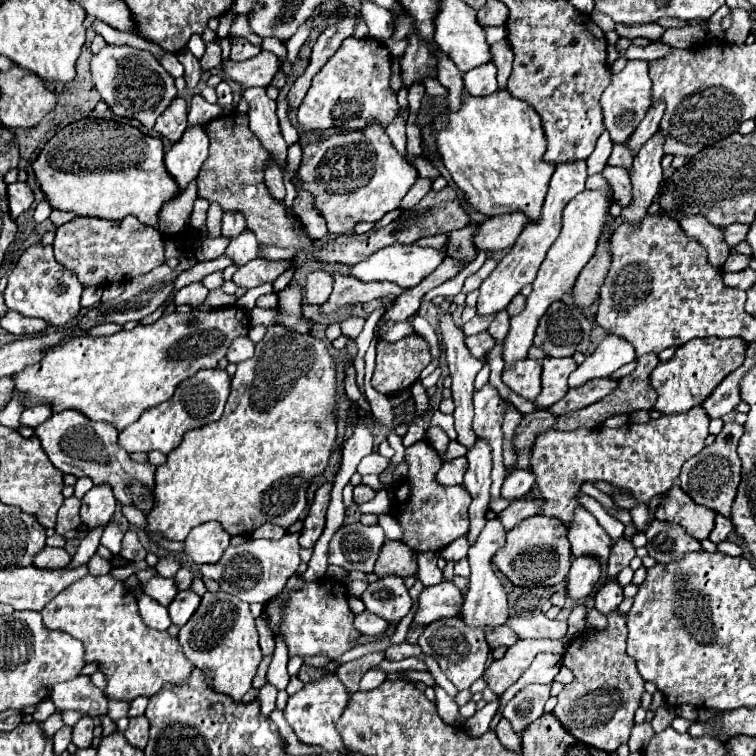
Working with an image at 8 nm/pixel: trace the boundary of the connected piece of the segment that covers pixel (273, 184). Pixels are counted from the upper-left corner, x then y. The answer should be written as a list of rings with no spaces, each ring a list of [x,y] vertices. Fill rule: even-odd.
[[[272,156],[268,158],[268,164],[266,164],[264,182],[268,184],[268,190],[272,190],[272,198],[284,200],[286,188],[284,188],[284,182],[282,182],[282,168],[280,168],[280,164],[276,164],[276,160],[272,160]]]

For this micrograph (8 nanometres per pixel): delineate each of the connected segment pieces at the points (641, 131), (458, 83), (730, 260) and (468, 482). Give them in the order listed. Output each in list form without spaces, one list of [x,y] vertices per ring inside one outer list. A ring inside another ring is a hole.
[[[658,102],[658,104],[648,108],[644,120],[640,122],[640,126],[636,128],[636,132],[632,134],[632,138],[628,142],[628,148],[632,150],[632,154],[636,154],[640,150],[640,144],[644,144],[658,130],[662,114],[664,114],[664,102]]]
[[[436,50],[436,58],[438,58],[438,82],[448,90],[448,112],[456,112],[456,108],[460,108],[462,104],[462,74],[456,70],[454,62],[442,54],[440,50]]]
[[[732,252],[732,254],[726,258],[722,270],[724,270],[724,272],[738,272],[738,270],[744,270],[748,264],[750,264],[750,256]]]
[[[478,440],[474,448],[466,454],[468,458],[468,470],[464,476],[464,488],[472,496],[470,504],[470,532],[468,532],[468,544],[472,546],[476,542],[476,536],[482,532],[486,524],[486,512],[490,502],[490,446],[484,440]]]

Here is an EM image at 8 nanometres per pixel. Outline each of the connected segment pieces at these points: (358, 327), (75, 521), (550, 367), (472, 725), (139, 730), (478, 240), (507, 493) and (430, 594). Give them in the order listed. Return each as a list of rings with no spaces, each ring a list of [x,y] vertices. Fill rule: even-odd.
[[[346,318],[342,322],[342,334],[348,338],[358,338],[364,328],[364,318]]]
[[[76,496],[66,498],[64,504],[62,504],[62,508],[58,510],[58,520],[56,520],[54,532],[56,534],[64,534],[68,530],[76,530],[80,526],[78,510],[80,510],[80,500]]]
[[[544,358],[542,368],[542,392],[534,400],[538,408],[548,408],[556,400],[560,400],[568,392],[568,376],[576,370],[576,362],[572,358]]]
[[[494,700],[494,702],[490,702],[490,704],[486,704],[482,710],[478,710],[470,720],[466,720],[466,732],[470,734],[470,736],[482,736],[484,732],[488,732],[488,728],[490,728],[490,722],[492,722],[492,718],[494,718],[494,714],[496,714],[496,708],[498,708],[498,700]]]
[[[138,716],[138,718],[130,718],[130,726],[128,730],[124,732],[126,740],[134,746],[134,748],[140,748],[144,750],[146,748],[146,742],[148,742],[148,720],[146,716]]]
[[[512,212],[508,216],[494,216],[478,226],[476,234],[472,236],[472,242],[476,250],[484,250],[484,252],[510,248],[520,236],[524,224],[526,224],[524,214]]]
[[[516,470],[510,476],[506,476],[502,484],[502,498],[506,500],[522,498],[532,484],[534,484],[534,474],[530,470]]]
[[[442,582],[422,590],[418,598],[418,612],[414,624],[432,624],[438,620],[454,618],[462,610],[462,594],[452,582]]]

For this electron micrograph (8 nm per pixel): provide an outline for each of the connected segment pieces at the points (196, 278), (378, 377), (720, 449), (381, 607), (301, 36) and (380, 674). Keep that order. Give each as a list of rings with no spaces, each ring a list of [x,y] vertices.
[[[225,255],[220,256],[215,260],[197,262],[190,270],[186,270],[186,273],[182,273],[178,276],[174,283],[175,292],[178,292],[183,286],[186,286],[193,282],[200,282],[206,275],[223,271],[226,267],[231,265],[233,260]]]
[[[410,334],[398,342],[380,340],[370,384],[380,394],[400,394],[418,380],[420,372],[430,364],[430,360],[430,346],[420,334]]]
[[[726,422],[722,426],[722,432],[716,436],[716,442],[712,446],[706,446],[702,452],[698,452],[694,458],[690,458],[680,472],[678,486],[696,502],[702,504],[726,518],[730,518],[732,502],[736,498],[736,490],[740,484],[740,458],[736,452],[738,440],[744,434],[744,428],[736,422]]]
[[[388,576],[370,582],[362,592],[362,602],[368,612],[384,618],[386,622],[400,622],[412,606],[400,576]]]
[[[302,24],[302,26],[298,28],[298,32],[286,42],[286,48],[288,48],[288,60],[290,60],[290,62],[296,60],[298,50],[300,50],[300,46],[302,46],[306,40],[308,40],[308,26]]]
[[[372,668],[372,670],[368,670],[368,672],[362,676],[360,690],[372,690],[372,688],[378,688],[384,680],[386,680],[386,672],[380,670],[380,668]]]

